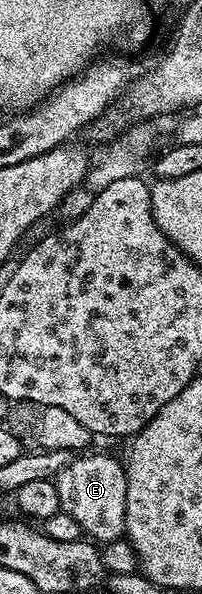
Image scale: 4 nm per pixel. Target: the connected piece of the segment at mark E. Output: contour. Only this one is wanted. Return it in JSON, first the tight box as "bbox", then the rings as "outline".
{"bbox":[52,453,126,543],"outline":[[[89,453],[75,456],[68,467],[64,467],[52,478],[56,495],[60,495],[60,510],[76,519],[87,538],[98,543],[116,541],[126,531],[126,466],[119,458],[117,461],[106,453]]]}

